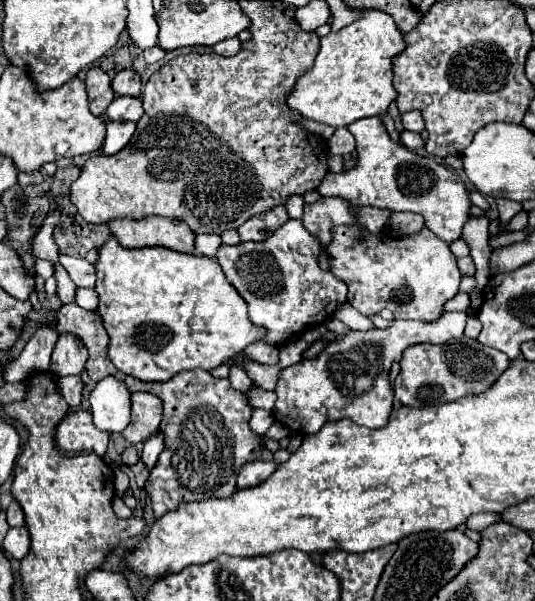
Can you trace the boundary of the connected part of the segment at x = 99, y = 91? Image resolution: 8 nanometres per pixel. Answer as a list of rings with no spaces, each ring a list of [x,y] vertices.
[[[93,66],[87,72],[85,86],[87,86],[87,94],[89,94],[91,114],[101,116],[115,98],[115,92],[111,88],[111,78],[99,66]]]

